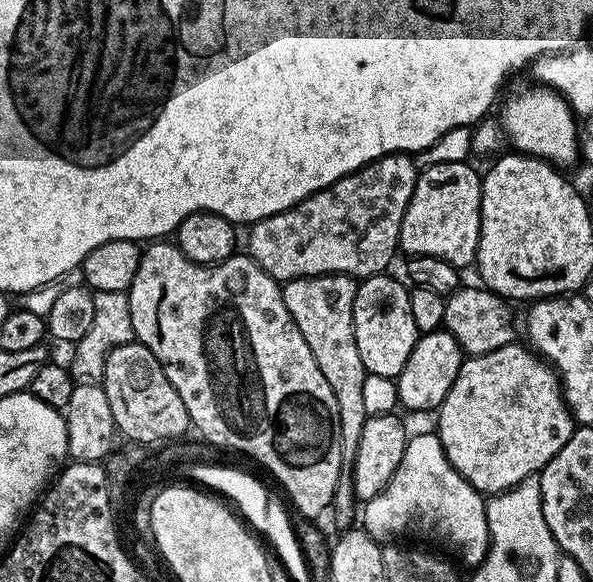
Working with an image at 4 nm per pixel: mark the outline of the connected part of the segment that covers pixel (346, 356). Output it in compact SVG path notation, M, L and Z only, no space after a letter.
M303 276L287 281L282 288L286 310L290 310L290 318L294 318L298 330L302 330L302 338L306 338L310 354L314 354L318 370L322 370L330 390L334 390L334 402L338 402L336 422L340 458L344 463L340 466L330 516L336 519L337 529L340 530L347 529L355 521L352 519L358 516L358 501L352 485L352 465L348 462L358 454L362 426L366 426L369 418L362 398L362 382L366 382L369 372L364 369L362 354L358 354L358 342L354 338L354 298L357 287L357 281L351 276Z

